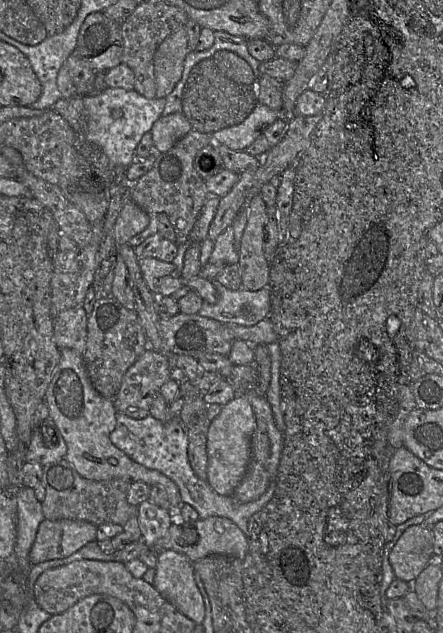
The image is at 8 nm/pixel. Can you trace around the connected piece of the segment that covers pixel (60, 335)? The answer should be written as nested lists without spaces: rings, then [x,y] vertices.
[[[82,306],[60,312],[54,318],[53,338],[58,348],[84,352],[87,339],[88,314]]]

